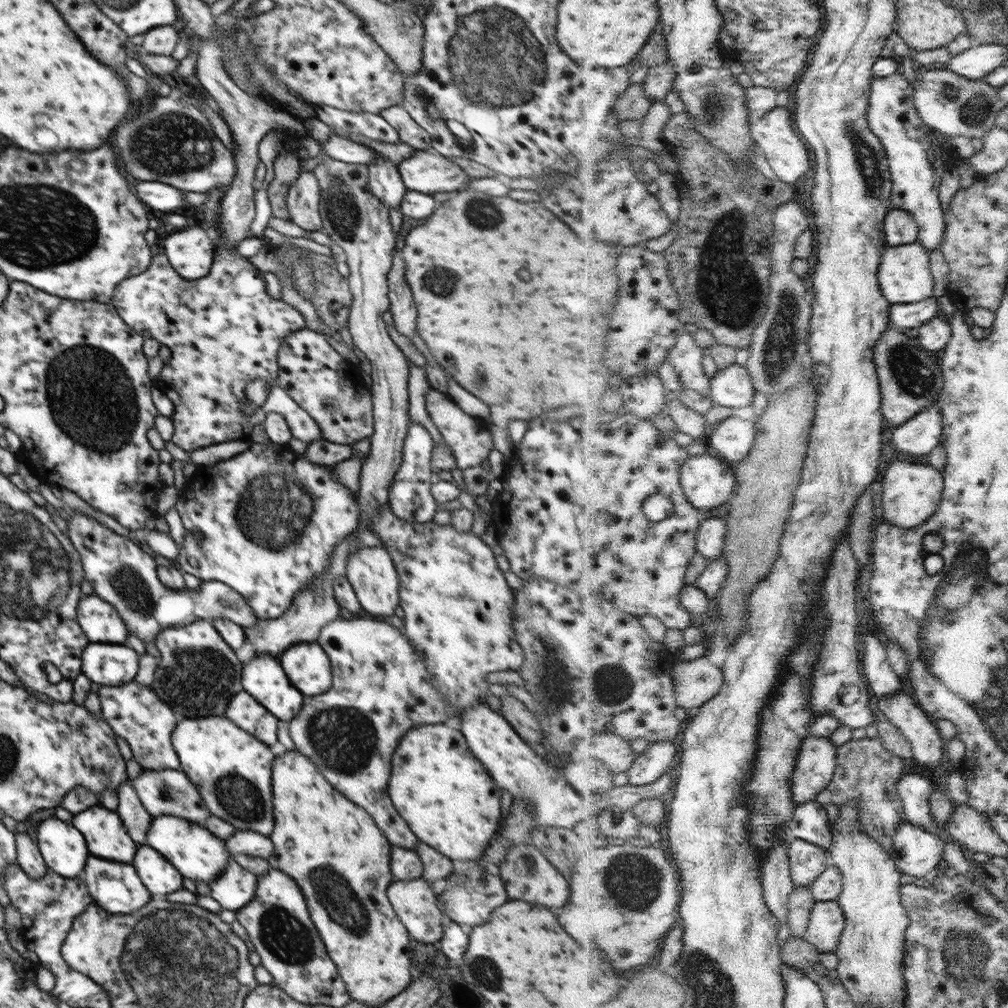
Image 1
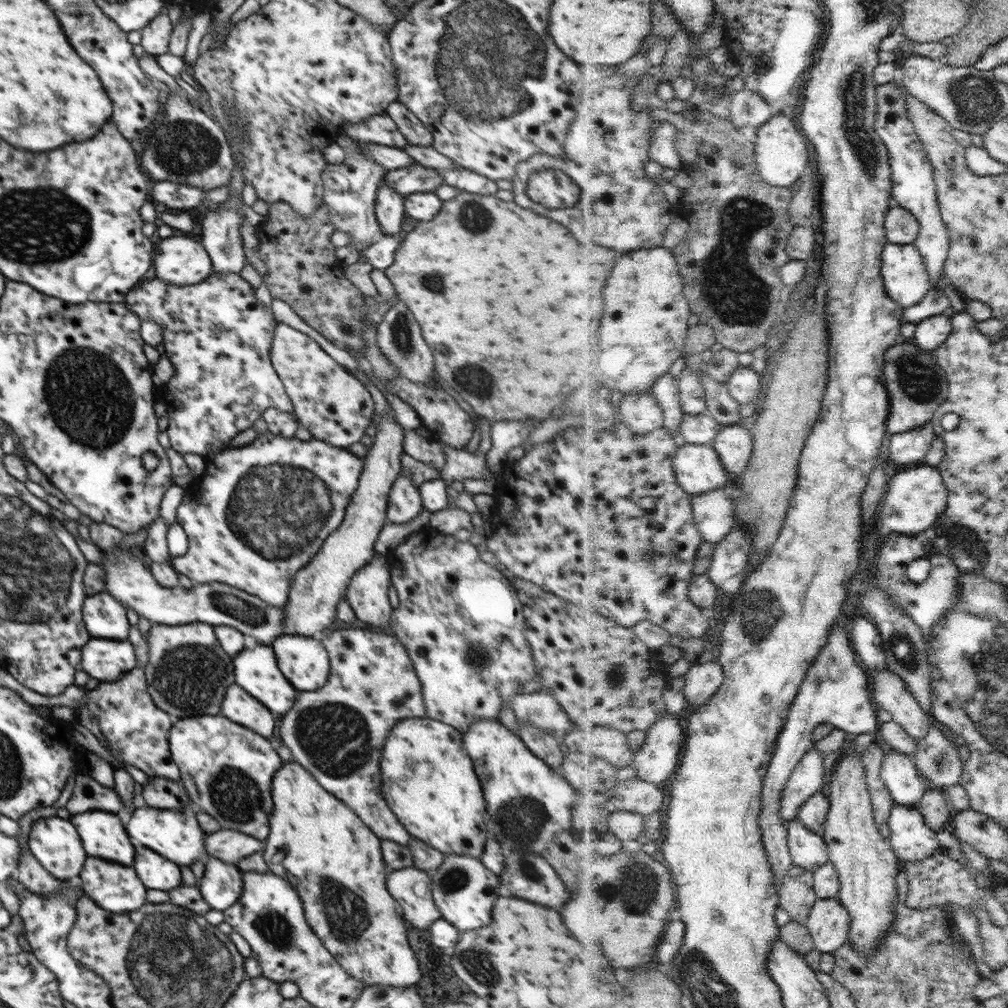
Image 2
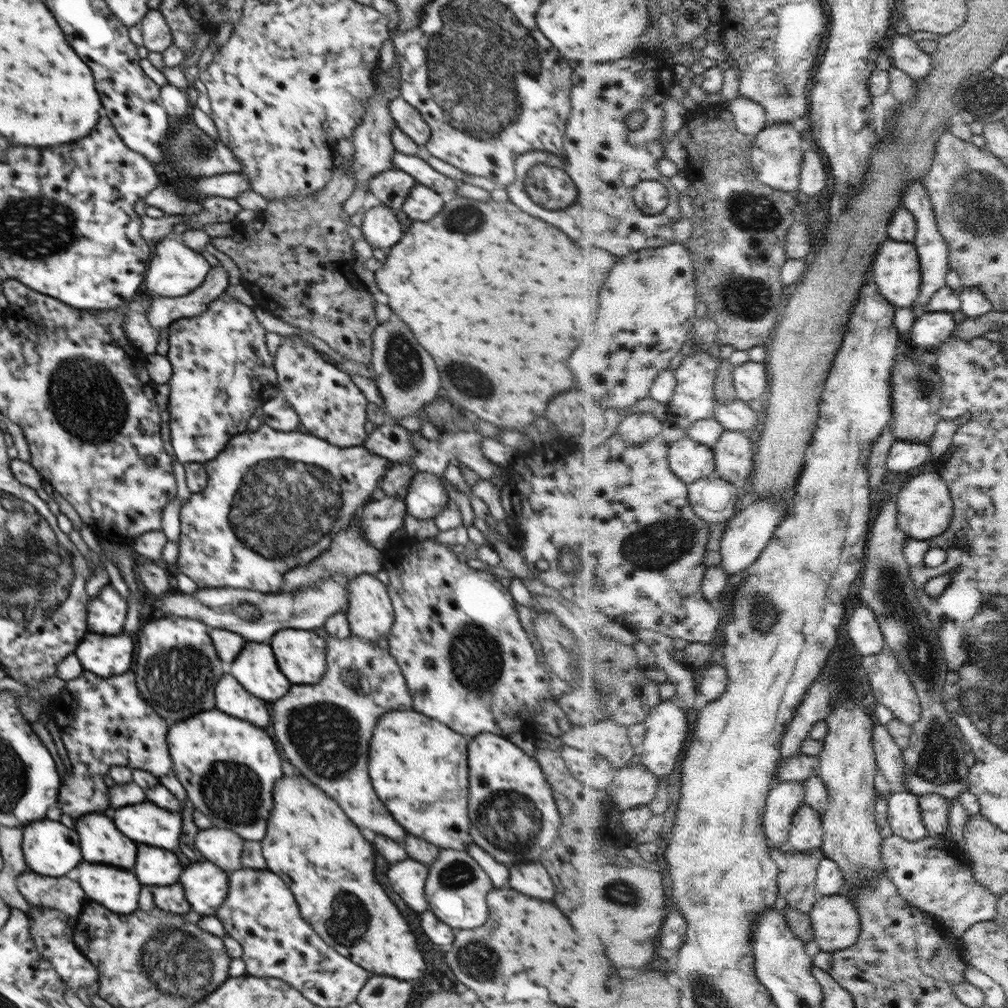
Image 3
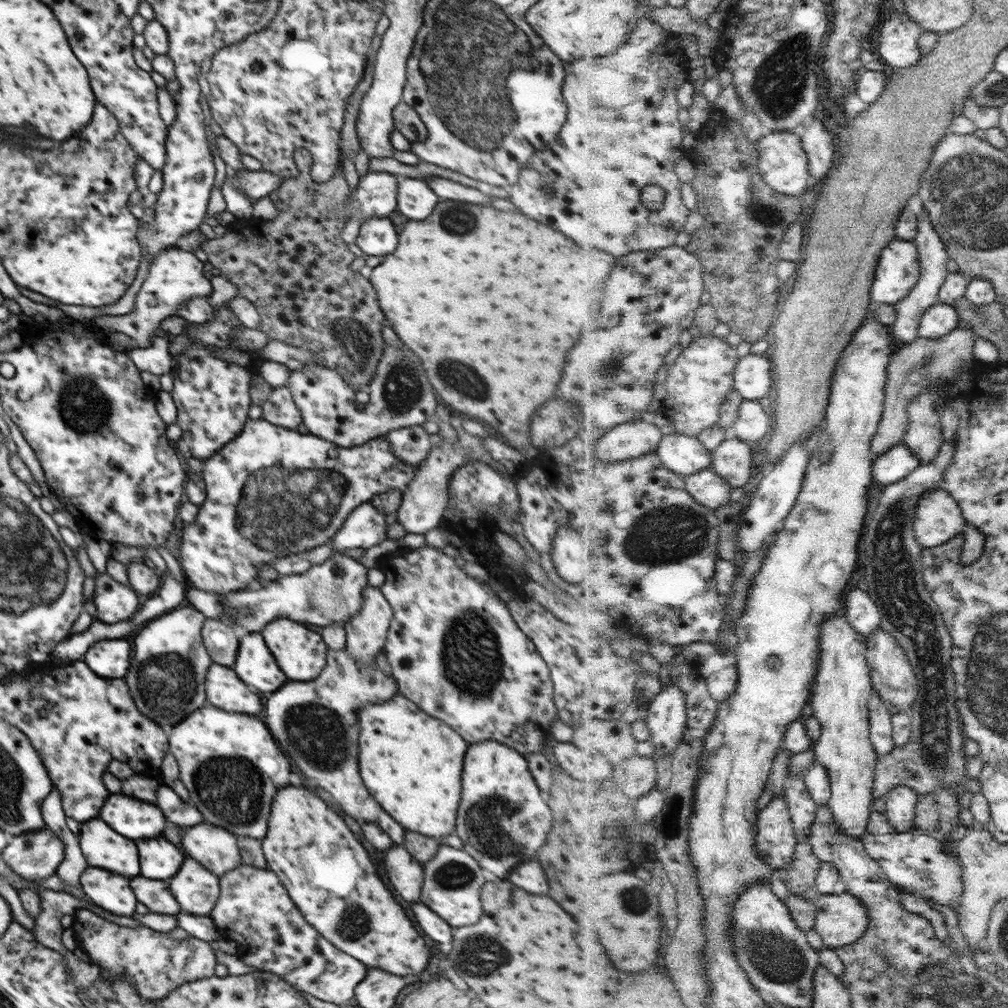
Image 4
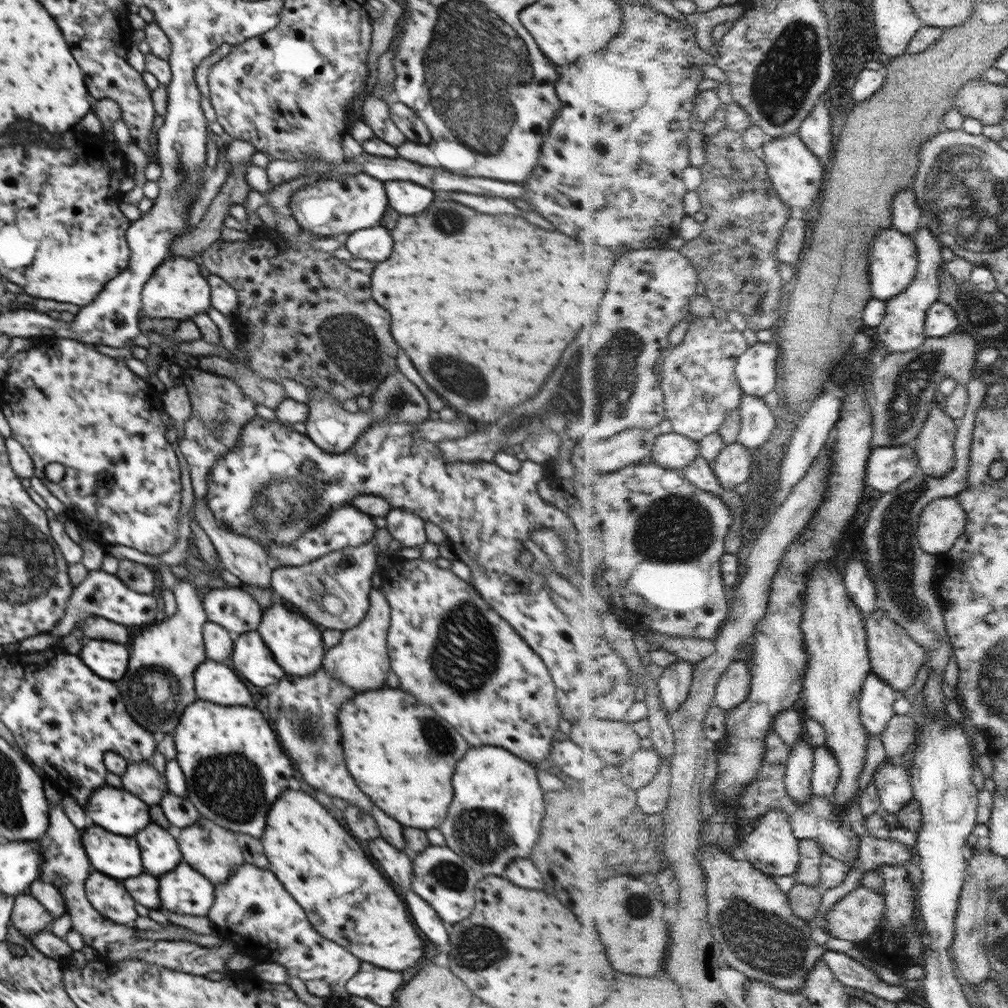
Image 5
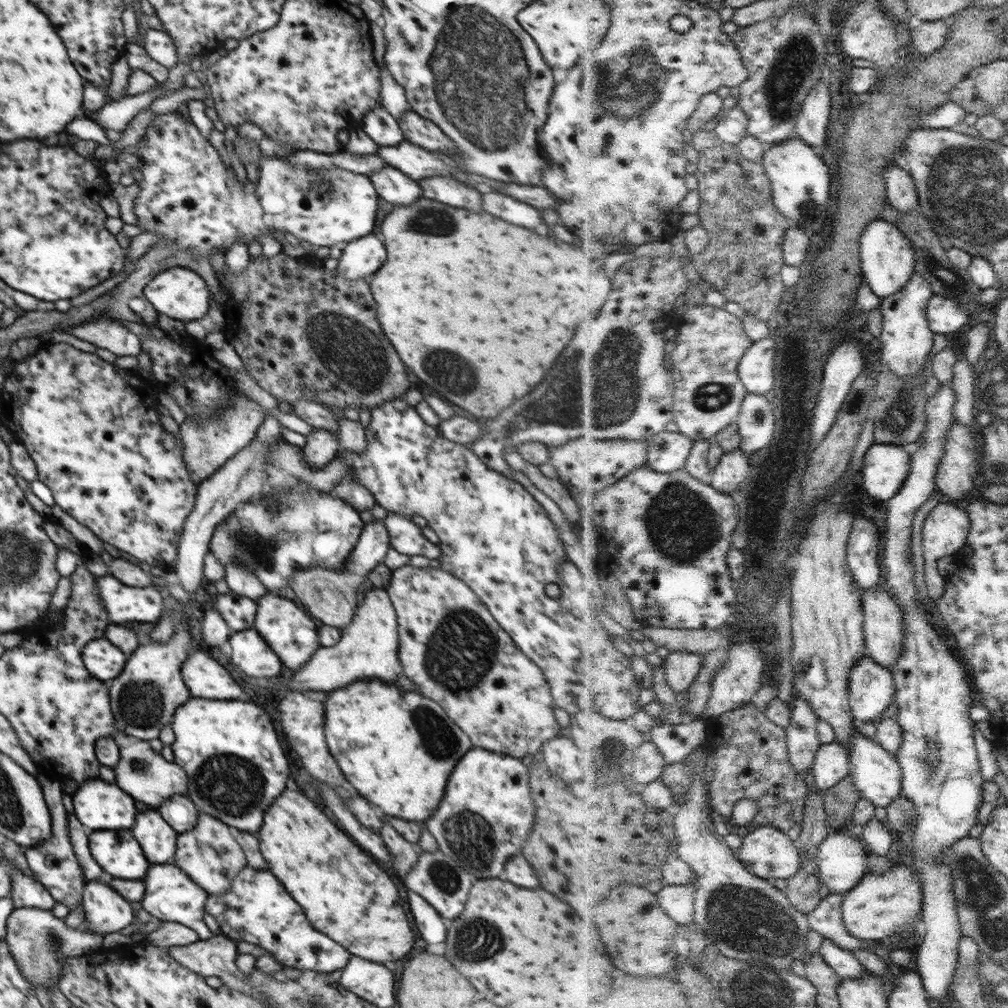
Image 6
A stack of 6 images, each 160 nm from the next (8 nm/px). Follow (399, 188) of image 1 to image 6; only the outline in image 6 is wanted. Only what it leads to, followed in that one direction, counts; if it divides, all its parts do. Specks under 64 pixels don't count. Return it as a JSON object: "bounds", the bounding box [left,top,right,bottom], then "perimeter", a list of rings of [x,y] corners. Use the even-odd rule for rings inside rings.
{"bounds":[336,232,386,281],"perimeter":[[[373,232],[345,243],[342,249],[336,272],[348,281],[364,280],[386,262],[384,241]]]}

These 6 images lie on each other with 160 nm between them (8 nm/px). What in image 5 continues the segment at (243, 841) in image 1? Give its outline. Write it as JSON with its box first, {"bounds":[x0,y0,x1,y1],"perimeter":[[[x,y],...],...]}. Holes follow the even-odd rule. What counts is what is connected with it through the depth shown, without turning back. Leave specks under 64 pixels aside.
{"bounds":[178,816,244,886],"perimeter":[[[201,816],[194,824],[181,828],[178,844],[183,862],[201,872],[215,886],[225,881],[240,865],[244,865],[243,852],[234,832],[216,826],[214,822]]]}

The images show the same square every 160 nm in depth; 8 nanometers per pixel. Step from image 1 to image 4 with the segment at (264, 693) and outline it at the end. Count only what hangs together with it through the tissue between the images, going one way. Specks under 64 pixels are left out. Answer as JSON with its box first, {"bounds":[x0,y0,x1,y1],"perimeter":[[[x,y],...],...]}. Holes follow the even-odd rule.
{"bounds":[234,632,286,694],"perimeter":[[[260,632],[248,633],[240,640],[234,672],[244,684],[254,688],[254,694],[274,692],[286,682],[286,675],[280,672]]]}

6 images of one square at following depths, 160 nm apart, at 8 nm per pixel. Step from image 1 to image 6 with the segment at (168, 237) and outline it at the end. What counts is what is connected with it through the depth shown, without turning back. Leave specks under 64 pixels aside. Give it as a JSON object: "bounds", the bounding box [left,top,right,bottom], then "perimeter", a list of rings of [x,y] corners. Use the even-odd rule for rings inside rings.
{"bounds":[144,267,208,321],"perimeter":[[[172,267],[158,273],[144,288],[144,296],[150,304],[164,316],[171,319],[198,321],[208,315],[208,286],[200,275],[186,267]]]}

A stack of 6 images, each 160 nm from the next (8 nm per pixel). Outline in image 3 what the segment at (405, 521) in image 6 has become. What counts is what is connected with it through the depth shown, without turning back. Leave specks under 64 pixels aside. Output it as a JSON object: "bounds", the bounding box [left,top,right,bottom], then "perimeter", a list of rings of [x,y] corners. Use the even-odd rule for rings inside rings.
{"bounds":[404,471,450,520],"perimeter":[[[416,471],[404,498],[407,504],[407,514],[414,516],[417,520],[435,519],[435,516],[442,512],[450,503],[447,491],[443,485],[444,481],[444,475]]]}

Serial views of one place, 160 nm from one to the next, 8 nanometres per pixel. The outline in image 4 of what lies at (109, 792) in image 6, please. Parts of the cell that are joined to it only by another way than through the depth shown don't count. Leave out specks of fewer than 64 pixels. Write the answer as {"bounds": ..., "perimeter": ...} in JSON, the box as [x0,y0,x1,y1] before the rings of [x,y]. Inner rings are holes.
{"bounds":[100,792,167,840],"perimeter":[[[122,792],[106,799],[100,818],[130,840],[162,836],[167,820],[155,804],[128,797]]]}

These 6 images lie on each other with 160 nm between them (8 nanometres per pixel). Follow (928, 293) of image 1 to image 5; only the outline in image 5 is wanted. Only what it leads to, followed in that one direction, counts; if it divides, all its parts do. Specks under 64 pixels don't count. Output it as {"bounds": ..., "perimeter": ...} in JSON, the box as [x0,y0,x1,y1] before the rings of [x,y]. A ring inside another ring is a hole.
{"bounds":[870,226,921,300],"perimeter":[[[895,226],[883,230],[870,252],[871,275],[874,296],[880,300],[892,300],[911,287],[920,271],[921,257],[916,237],[898,230]]]}

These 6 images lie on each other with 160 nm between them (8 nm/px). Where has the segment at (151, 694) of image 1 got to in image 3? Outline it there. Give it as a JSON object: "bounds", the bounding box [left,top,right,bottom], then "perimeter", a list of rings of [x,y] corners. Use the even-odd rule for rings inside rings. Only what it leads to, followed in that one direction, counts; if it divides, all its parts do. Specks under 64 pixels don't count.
{"bounds":[53,668,172,818],"perimeter":[[[134,668],[108,678],[85,670],[78,678],[67,681],[53,704],[60,715],[58,729],[72,766],[72,773],[66,769],[66,780],[61,783],[56,804],[64,814],[78,818],[90,812],[104,812],[110,802],[104,775],[114,766],[146,770],[158,780],[172,773],[167,743],[171,724],[138,691]]]}

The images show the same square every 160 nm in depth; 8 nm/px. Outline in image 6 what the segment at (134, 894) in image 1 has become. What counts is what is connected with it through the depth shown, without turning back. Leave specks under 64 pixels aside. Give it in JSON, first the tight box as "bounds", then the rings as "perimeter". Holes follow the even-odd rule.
{"bounds":[83,876,135,934],"perimeter":[[[110,876],[87,881],[83,888],[83,928],[98,934],[125,932],[135,920],[135,912],[127,901],[110,886]]]}

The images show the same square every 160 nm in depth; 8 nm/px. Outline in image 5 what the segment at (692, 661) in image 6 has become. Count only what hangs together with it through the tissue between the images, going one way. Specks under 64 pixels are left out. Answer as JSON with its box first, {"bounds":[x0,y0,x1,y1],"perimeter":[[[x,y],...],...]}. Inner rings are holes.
{"bounds":[658,659,696,715],"perimeter":[[[679,659],[658,678],[661,697],[670,715],[681,710],[690,698],[696,667],[689,661]]]}

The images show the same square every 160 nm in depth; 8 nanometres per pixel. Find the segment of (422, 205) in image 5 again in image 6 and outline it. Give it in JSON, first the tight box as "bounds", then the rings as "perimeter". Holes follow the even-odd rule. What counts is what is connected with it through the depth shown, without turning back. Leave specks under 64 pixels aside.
{"bounds":[368,165,422,206],"perimeter":[[[387,165],[368,175],[368,178],[380,198],[394,206],[410,206],[421,197],[422,189],[418,181],[410,180],[400,171]]]}

